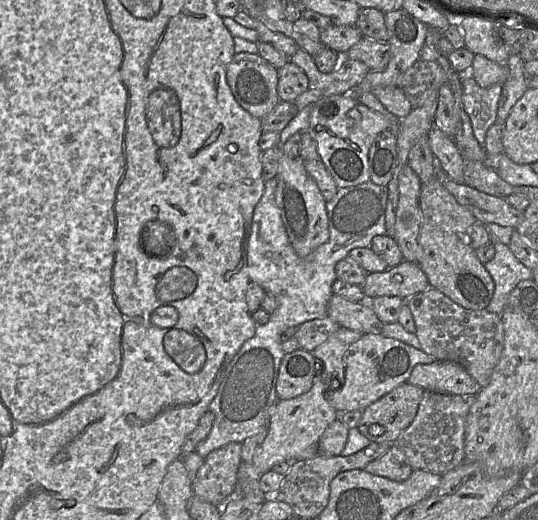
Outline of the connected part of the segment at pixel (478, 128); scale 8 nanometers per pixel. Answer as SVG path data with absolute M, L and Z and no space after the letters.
M471 70L458 73L463 88L464 110L470 118L475 138L484 147L486 133L497 120L502 84L483 88L471 76Z

